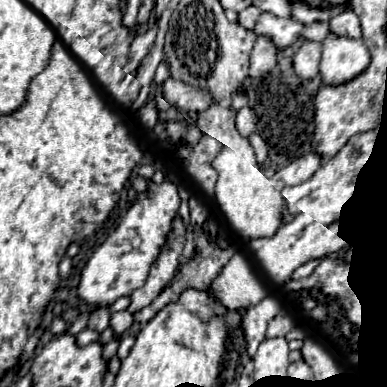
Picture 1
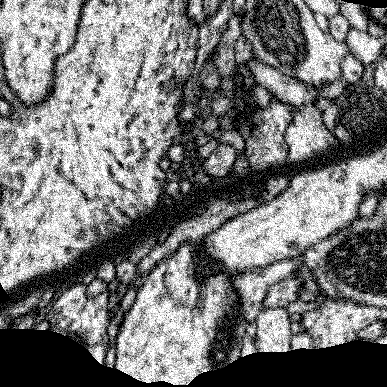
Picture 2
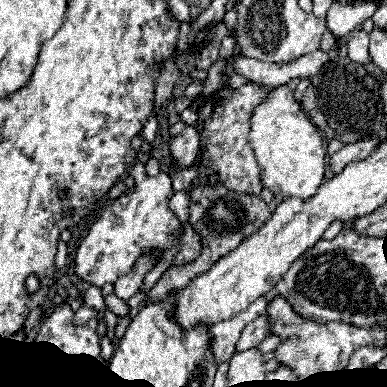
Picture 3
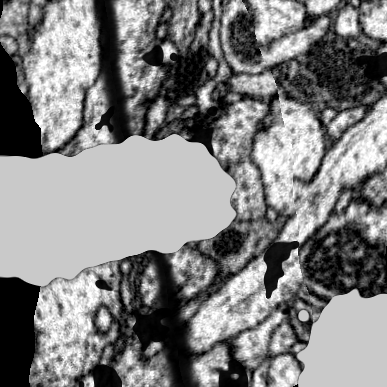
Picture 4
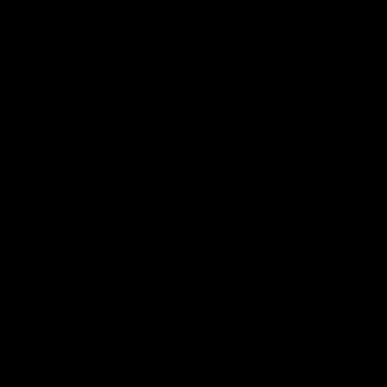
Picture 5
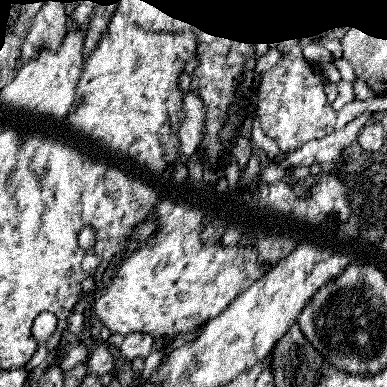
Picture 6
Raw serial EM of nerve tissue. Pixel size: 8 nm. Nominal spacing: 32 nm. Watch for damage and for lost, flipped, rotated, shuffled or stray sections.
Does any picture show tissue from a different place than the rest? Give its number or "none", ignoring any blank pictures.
none

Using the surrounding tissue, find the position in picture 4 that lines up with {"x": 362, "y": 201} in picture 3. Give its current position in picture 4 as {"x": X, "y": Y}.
{"x": 370, "y": 160}

